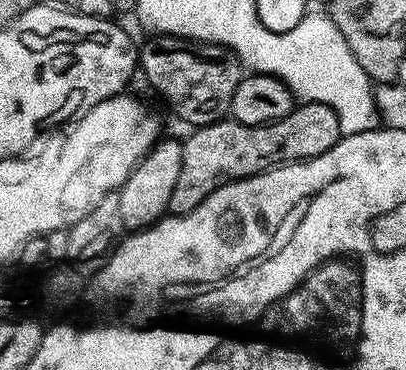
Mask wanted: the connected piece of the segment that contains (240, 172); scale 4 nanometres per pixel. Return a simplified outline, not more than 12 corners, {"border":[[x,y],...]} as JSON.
{"border":[[332,106],[271,124],[227,118],[182,140],[166,211],[233,180],[316,158],[343,137]]}

